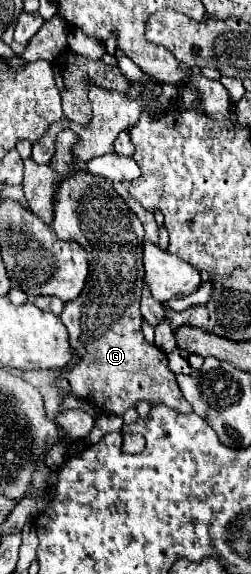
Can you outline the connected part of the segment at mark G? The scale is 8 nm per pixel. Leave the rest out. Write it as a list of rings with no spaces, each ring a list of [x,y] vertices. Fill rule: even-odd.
[[[62,130],[56,136],[56,152],[50,160],[50,166],[56,170],[60,180],[56,182],[56,198],[54,198],[54,220],[52,230],[58,234],[60,240],[74,240],[78,242],[86,254],[90,264],[90,274],[86,278],[86,286],[82,294],[66,302],[60,320],[68,330],[68,342],[74,352],[74,358],[78,358],[78,364],[70,364],[62,376],[56,380],[56,388],[92,402],[106,414],[122,416],[128,408],[134,408],[138,400],[146,402],[164,402],[168,408],[176,412],[192,412],[192,406],[184,400],[178,384],[176,374],[168,370],[166,354],[156,348],[154,344],[146,342],[140,330],[142,314],[140,314],[140,296],[142,296],[142,282],[144,282],[144,266],[142,266],[142,248],[144,248],[144,226],[136,218],[136,214],[126,206],[126,202],[116,194],[112,188],[112,182],[104,178],[100,180],[94,174],[88,174],[88,170],[78,168],[74,148],[80,138],[72,130]]]

